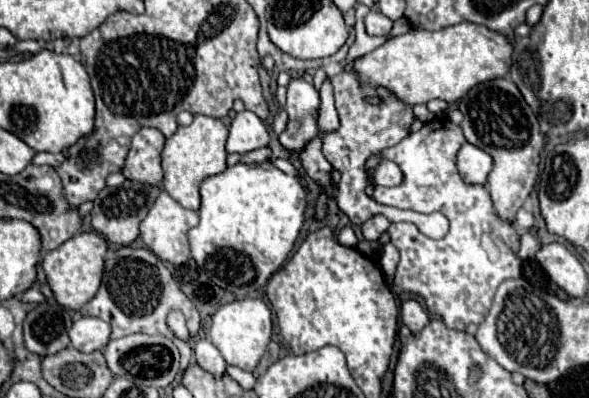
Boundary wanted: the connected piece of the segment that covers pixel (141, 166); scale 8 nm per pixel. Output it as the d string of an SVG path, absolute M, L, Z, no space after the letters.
M141 127L131 141L123 175L129 181L139 181L145 185L159 185L163 179L163 171L161 171L163 145L165 145L165 137L161 135L159 129Z

